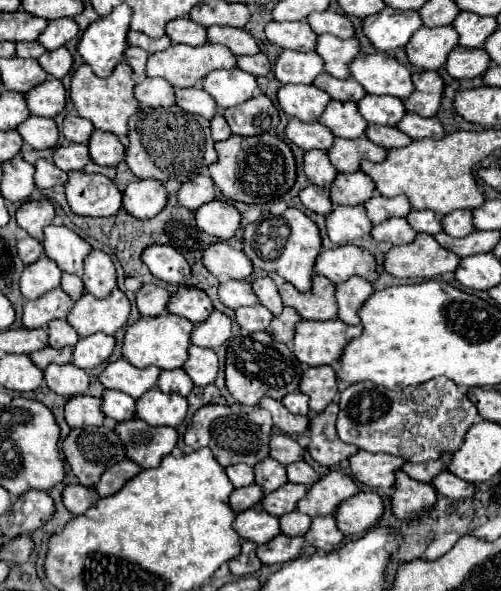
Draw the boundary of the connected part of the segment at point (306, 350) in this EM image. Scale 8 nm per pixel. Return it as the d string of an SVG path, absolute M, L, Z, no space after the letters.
M301 320L295 332L293 354L305 366L339 364L345 346L363 332L363 326L349 326L343 320L309 322Z

